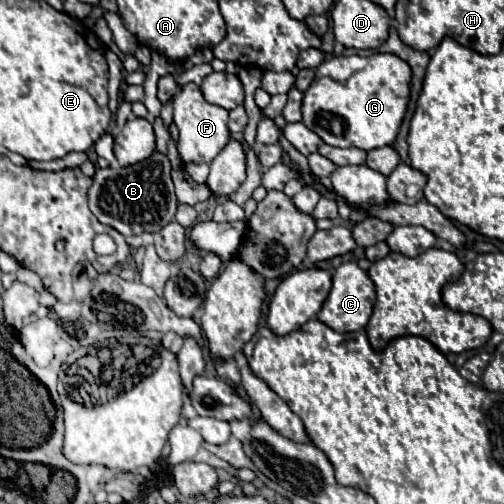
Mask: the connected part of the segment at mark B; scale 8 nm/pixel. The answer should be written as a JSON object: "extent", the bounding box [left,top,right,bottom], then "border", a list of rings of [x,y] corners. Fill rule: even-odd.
{"extent":[89,153,177,235],"border":[[[153,153],[149,159],[131,165],[131,167],[123,167],[123,169],[97,169],[95,177],[93,177],[93,185],[89,189],[89,209],[91,213],[105,225],[115,227],[119,233],[123,235],[139,235],[139,233],[157,233],[159,229],[163,229],[167,223],[173,221],[175,217],[175,209],[177,209],[177,197],[175,197],[175,187],[171,181],[171,163],[167,159],[167,155],[161,153]]]}

